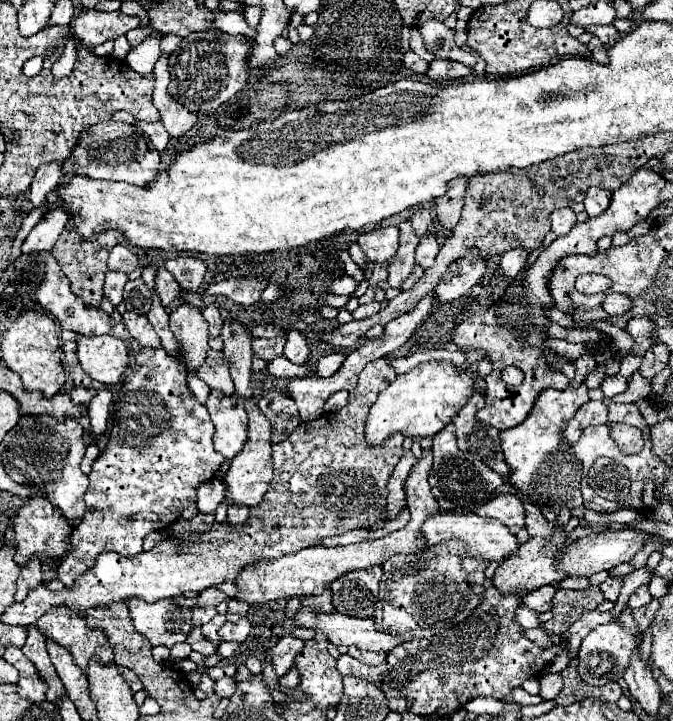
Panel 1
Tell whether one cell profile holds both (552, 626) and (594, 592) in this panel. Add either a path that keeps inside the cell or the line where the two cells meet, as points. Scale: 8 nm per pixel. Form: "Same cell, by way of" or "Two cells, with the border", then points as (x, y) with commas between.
Same cell, by way of (576, 613)

